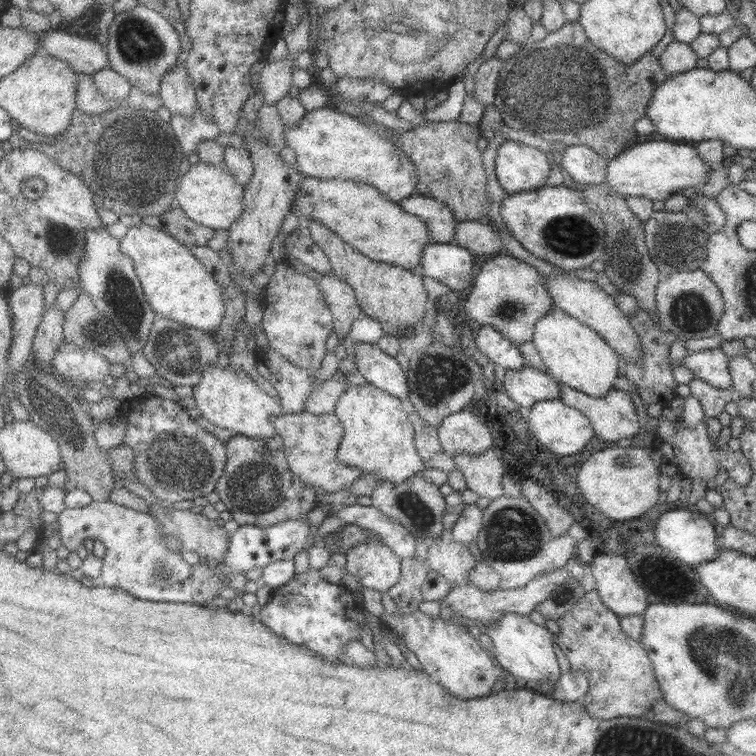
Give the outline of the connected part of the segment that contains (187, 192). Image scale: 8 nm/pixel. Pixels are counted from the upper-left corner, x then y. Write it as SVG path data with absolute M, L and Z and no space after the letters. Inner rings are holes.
M200 161L191 165L189 172L182 178L177 190L176 203L197 224L214 228L216 231L230 231L245 215L246 195L245 186L227 166L219 167Z

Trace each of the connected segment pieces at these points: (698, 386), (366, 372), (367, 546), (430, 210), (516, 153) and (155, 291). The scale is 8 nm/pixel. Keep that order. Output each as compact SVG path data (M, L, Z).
M696 376L692 378L688 386L690 387L691 395L700 401L706 417L720 416L725 411L724 406L728 402L736 401L739 398L732 388L726 390L714 388L714 386L698 379Z
M356 343L349 352L355 356L354 362L368 383L399 396L408 403L410 378L395 356L388 354L379 343Z
M384 541L359 544L346 555L349 572L359 579L362 587L384 594L402 580L404 558Z
M415 193L403 200L401 205L410 214L422 217L426 225L429 225L429 236L434 243L455 242L455 214L444 201Z
M505 140L497 150L495 171L508 194L546 185L550 176L547 152L518 141Z
M142 223L134 226L129 233L122 239L122 250L125 254L133 257L137 266L137 274L143 280L146 294L150 296L150 302L154 304L158 314L164 314L168 318L174 318L182 324L205 330L215 334L224 324L227 317L227 303L223 286L217 281L212 272L194 255L191 247L182 244L178 238L168 234L160 228L155 228Z

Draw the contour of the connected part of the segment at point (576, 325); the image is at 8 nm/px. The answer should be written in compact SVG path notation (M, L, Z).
M560 308L545 314L535 324L532 342L546 365L547 374L557 383L562 382L594 398L606 396L619 378L619 356L593 328L566 314Z

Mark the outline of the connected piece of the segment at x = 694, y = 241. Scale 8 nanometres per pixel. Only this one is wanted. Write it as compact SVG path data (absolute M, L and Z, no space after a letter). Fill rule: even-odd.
M654 211L644 223L644 233L648 253L663 279L674 272L699 270L706 261L709 235L697 228L694 220L685 212Z

